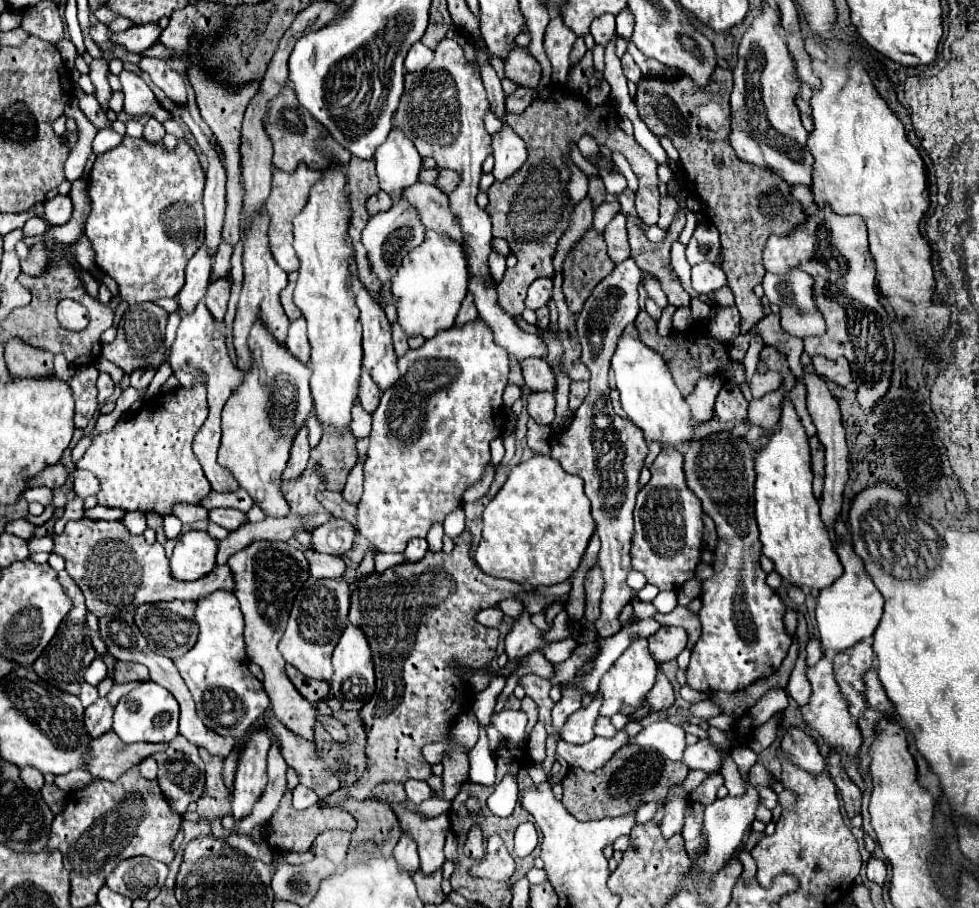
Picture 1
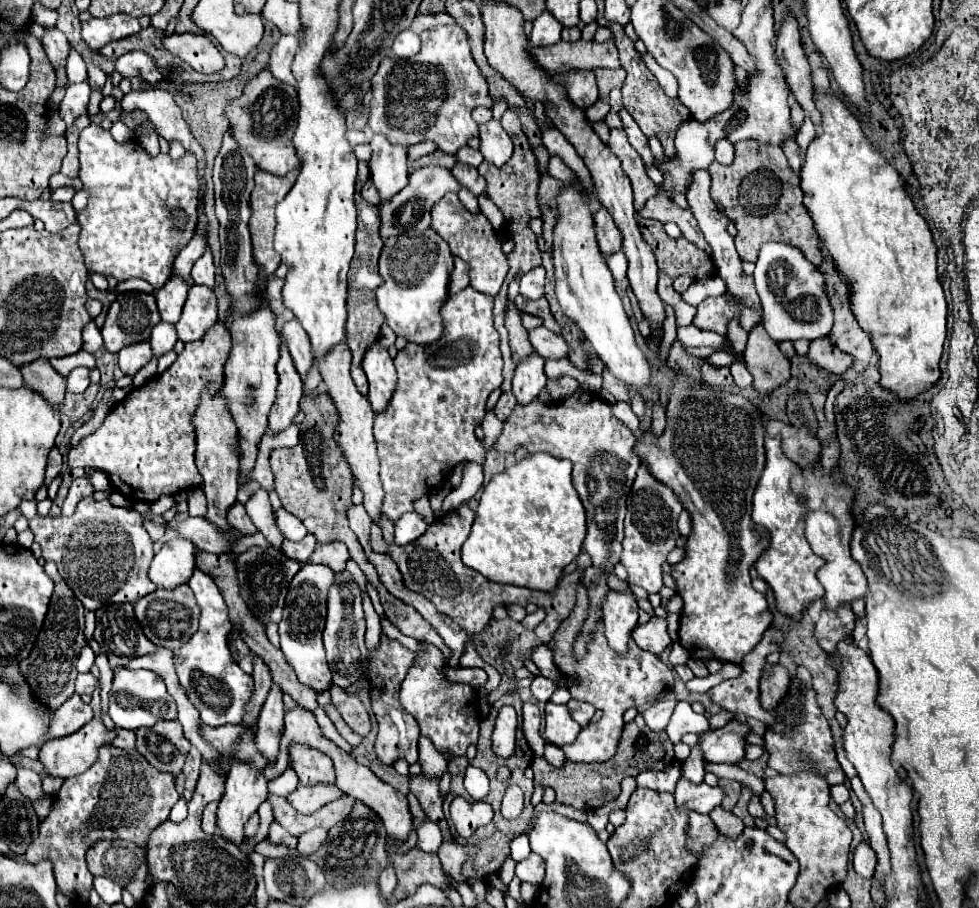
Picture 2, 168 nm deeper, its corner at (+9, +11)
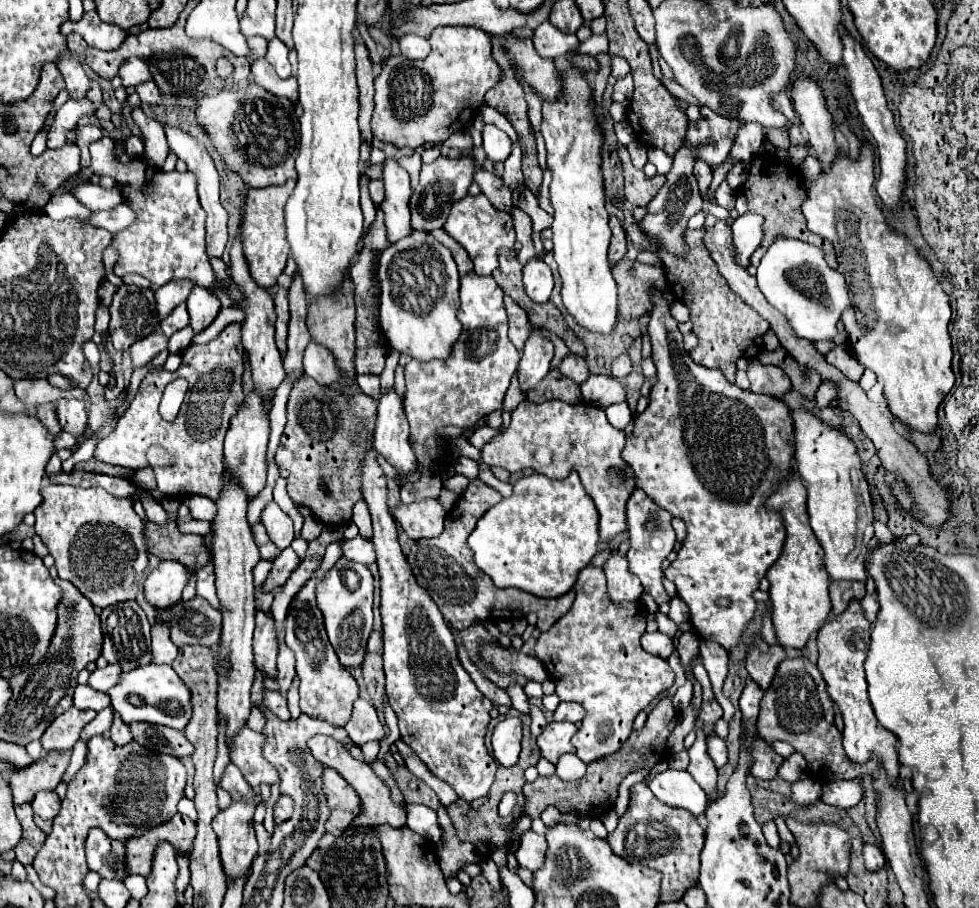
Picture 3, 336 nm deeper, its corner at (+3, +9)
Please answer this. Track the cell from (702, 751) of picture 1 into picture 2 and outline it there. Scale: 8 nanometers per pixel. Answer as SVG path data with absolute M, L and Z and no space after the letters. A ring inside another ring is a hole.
M732 721L722 729L710 729L698 737L704 761L712 763L738 763L744 757L744 735L748 727Z

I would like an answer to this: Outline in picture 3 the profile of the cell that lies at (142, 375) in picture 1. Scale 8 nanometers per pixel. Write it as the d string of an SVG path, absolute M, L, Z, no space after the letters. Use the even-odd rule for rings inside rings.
M154 331L148 337L136 341L130 351L132 351L132 363L134 367L142 367L146 365L154 355L158 355L160 351L164 351L168 347L168 337L162 331Z

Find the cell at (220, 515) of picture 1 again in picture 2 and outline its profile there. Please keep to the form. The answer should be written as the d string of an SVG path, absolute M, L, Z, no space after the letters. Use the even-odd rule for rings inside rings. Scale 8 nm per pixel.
M236 501L236 503L226 511L226 519L228 519L228 523L230 523L232 527L240 529L244 535L252 535L252 533L256 533L256 527L252 525L250 517L246 515L244 505L238 503L238 501Z

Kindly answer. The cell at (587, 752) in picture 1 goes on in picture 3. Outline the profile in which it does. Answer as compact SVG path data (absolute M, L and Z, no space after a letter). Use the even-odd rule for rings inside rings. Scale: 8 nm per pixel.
M588 565L588 567L584 567L582 571L580 571L580 575L578 575L578 581L576 581L576 585L574 585L574 591L576 591L576 601L574 601L574 605L572 605L572 609L562 617L562 619L558 619L548 631L544 631L540 637L538 637L538 641L536 641L536 647L534 647L534 655L544 663L544 667L548 669L548 677L554 681L554 685L556 685L556 695L560 697L560 701L562 701L562 697L568 697L568 701L576 701L576 703L580 703L584 709L586 709L586 715L584 715L584 721L582 721L582 725L580 725L580 729L576 731L576 735L572 737L572 745L574 745L574 749L576 749L576 755L584 761L584 763L592 763L592 761L596 761L596 759L600 759L600 757L606 757L606 755L610 755L610 753L614 753L614 751L618 751L620 747L622 747L622 743L628 739L628 735L632 733L632 721L634 721L634 717L654 699L654 697L658 697L662 691L666 691L672 683L674 683L674 671L670 669L670 665L664 661L664 659L660 659L660 657L656 657L656 655L650 655L650 653L644 653L644 649L642 649L642 645L640 645L640 637L642 637L642 633L646 631L646 615L648 615L648 609L642 605L642 601L634 601L634 603L628 603L628 605L612 605L612 599L608 597L608 591L606 591L606 577L604 577L604 571L602 571L602 567L594 567L594 565Z

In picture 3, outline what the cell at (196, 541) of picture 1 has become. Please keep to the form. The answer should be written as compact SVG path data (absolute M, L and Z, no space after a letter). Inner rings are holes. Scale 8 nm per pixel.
M160 561L160 565L144 581L144 597L154 609L168 609L180 601L186 581L184 565L176 561Z

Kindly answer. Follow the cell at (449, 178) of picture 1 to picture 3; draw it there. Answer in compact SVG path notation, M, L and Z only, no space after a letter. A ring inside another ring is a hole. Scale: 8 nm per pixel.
M478 169L474 173L474 181L480 185L482 193L492 201L492 205L496 209L502 209L502 211L512 211L514 203L512 203L512 191L502 183L500 177L496 177L494 173L490 171L484 171L484 169Z

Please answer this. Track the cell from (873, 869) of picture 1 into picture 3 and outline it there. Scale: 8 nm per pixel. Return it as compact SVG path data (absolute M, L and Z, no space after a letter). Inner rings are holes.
M866 843L864 849L862 849L862 855L864 855L864 861L866 861L866 869L868 869L868 871L878 871L878 869L882 869L884 863L886 863L882 849L876 847L876 845L868 845L868 843Z

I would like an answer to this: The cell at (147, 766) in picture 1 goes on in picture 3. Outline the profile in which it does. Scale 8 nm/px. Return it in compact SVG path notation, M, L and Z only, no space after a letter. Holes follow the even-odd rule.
M114 713L114 721L112 721L112 729L110 729L110 739L112 739L116 745L126 745L128 741L132 741L130 727L120 719L118 713Z

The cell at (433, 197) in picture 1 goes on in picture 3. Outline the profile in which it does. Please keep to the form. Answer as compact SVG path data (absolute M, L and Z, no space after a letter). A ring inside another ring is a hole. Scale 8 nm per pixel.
M466 195L464 199L456 201L444 223L444 229L468 251L474 263L474 271L478 275L492 275L492 271L498 267L498 251L514 249L514 241L516 241L510 213L492 207L492 203L484 195L478 197Z

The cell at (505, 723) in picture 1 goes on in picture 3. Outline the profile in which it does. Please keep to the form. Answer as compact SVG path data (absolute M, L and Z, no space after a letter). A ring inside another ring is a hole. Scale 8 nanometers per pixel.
M518 717L502 719L492 733L492 749L494 757L500 765L510 767L516 765L521 751L522 727Z

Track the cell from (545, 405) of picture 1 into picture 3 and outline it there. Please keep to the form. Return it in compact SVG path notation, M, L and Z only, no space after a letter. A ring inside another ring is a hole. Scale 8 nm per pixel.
M532 329L524 349L522 357L518 361L516 373L520 389L526 393L528 389L534 389L550 371L550 361L554 357L554 345L548 337L540 333L540 329Z

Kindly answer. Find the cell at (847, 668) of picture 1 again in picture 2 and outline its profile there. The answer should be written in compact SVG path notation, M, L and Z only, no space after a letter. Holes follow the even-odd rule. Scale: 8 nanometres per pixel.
M848 605L842 607L842 611L826 611L824 609L820 621L816 623L814 635L820 643L820 647L830 655L836 651L836 645L842 639L852 635L854 627L856 627L856 617Z

